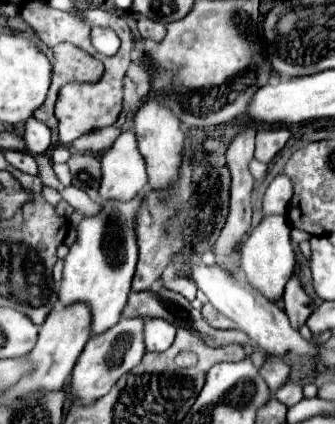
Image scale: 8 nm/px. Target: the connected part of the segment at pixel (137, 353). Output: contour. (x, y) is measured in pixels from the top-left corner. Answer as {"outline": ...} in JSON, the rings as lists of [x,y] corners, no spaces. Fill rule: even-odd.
{"outline":[[[122,318],[116,326],[106,330],[106,334],[92,336],[88,340],[88,344],[86,344],[84,352],[80,354],[80,358],[74,366],[74,372],[72,372],[70,390],[72,390],[74,402],[88,406],[90,402],[104,396],[118,382],[118,378],[122,374],[126,374],[134,366],[138,366],[138,362],[142,360],[142,356],[146,352],[146,344],[142,338],[142,324],[144,324],[144,318]]]}

